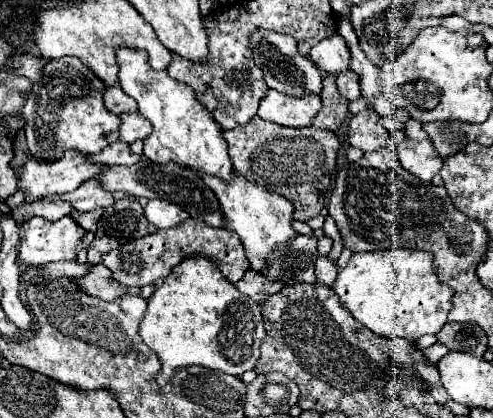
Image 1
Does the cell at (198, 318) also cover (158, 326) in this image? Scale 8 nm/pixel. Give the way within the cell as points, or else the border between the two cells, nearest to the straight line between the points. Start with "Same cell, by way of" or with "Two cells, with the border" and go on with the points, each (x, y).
Same cell, by way of (180, 324)

